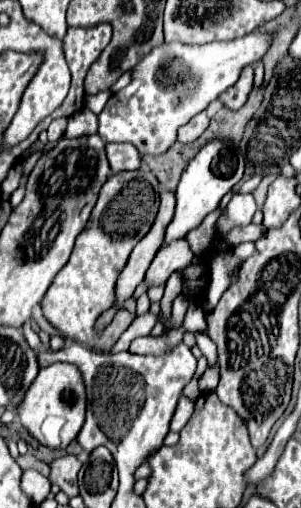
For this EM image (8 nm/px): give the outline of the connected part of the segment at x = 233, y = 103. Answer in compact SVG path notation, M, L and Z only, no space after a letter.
M249 65L247 69L243 69L239 81L221 95L221 101L229 109L239 109L247 101L251 89L253 89L253 67Z

